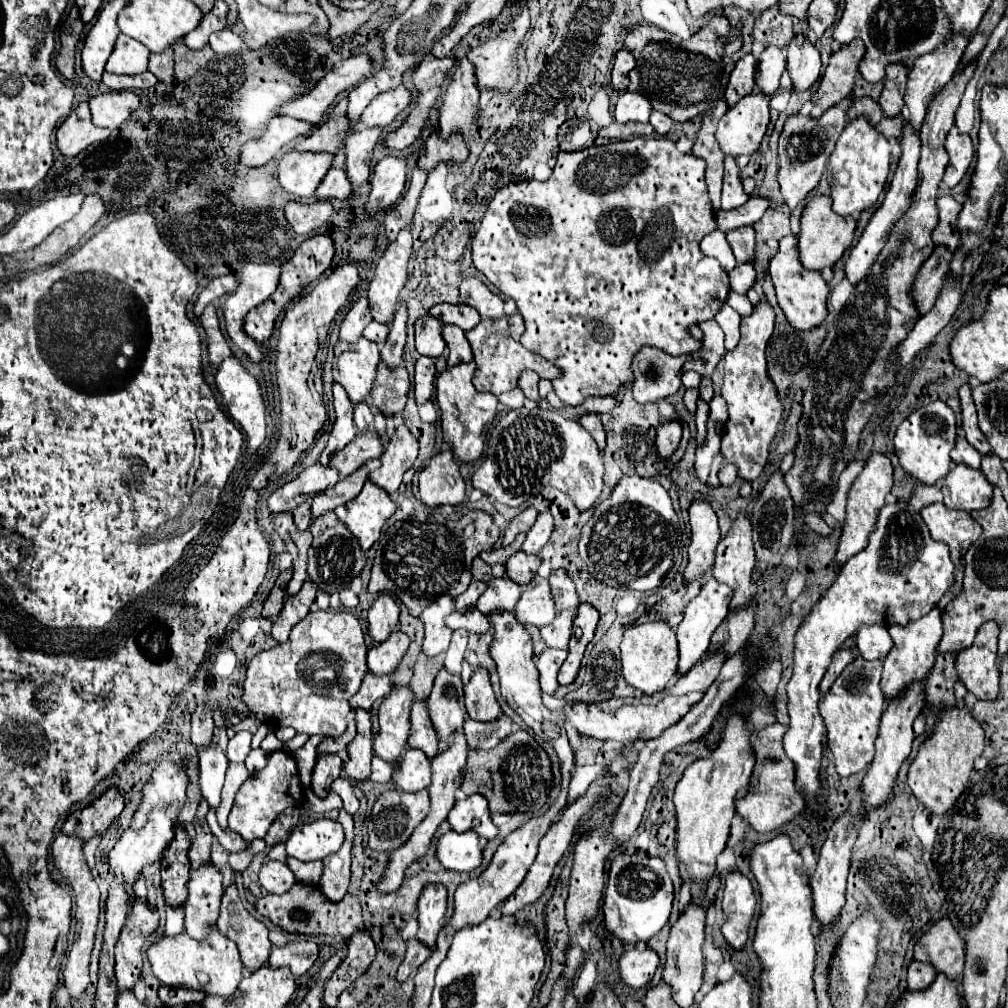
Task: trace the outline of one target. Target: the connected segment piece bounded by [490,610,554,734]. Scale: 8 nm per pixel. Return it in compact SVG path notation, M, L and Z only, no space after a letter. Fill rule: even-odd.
M496 610L490 614L490 620L494 624L494 640L490 646L490 656L498 668L502 698L516 714L522 716L526 726L530 726L536 734L544 734L544 724L552 722L554 714L540 700L540 684L538 684L538 670L532 654L532 638L512 612Z

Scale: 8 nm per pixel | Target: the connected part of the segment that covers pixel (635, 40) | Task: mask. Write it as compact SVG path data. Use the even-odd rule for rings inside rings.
M636 26L626 36L624 45L630 52L634 52L634 50L642 50L648 42L667 42L672 38L672 35L658 30L656 26Z

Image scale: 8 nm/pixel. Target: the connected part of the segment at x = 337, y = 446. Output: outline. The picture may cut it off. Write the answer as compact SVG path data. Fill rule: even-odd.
M334 384L332 392L334 392L336 422L332 426L330 440L328 440L328 444L324 448L324 452L320 454L320 464L322 466L328 466L332 454L342 450L346 444L350 444L354 440L354 436L356 436L356 428L354 428L354 422L352 422L352 404L348 400L346 390L340 384Z

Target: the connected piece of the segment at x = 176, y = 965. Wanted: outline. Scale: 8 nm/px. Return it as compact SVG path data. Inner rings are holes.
M214 930L204 942L192 940L186 932L168 938L164 936L158 944L154 944L148 950L148 958L152 964L154 976L170 988L188 988L188 990L202 990L212 996L220 998L232 998L238 990L238 984L242 980L242 962L236 950L236 944L222 936L218 930Z

